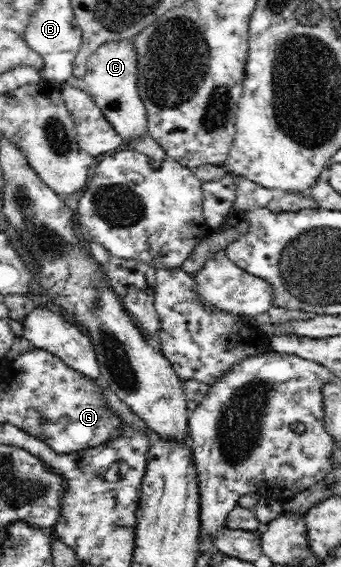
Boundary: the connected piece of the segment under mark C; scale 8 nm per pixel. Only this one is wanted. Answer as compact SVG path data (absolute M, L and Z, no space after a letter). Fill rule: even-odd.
M133 39L108 41L101 45L89 56L82 79L85 89L125 144L133 139L138 141L147 135L147 114L137 89L137 52Z

